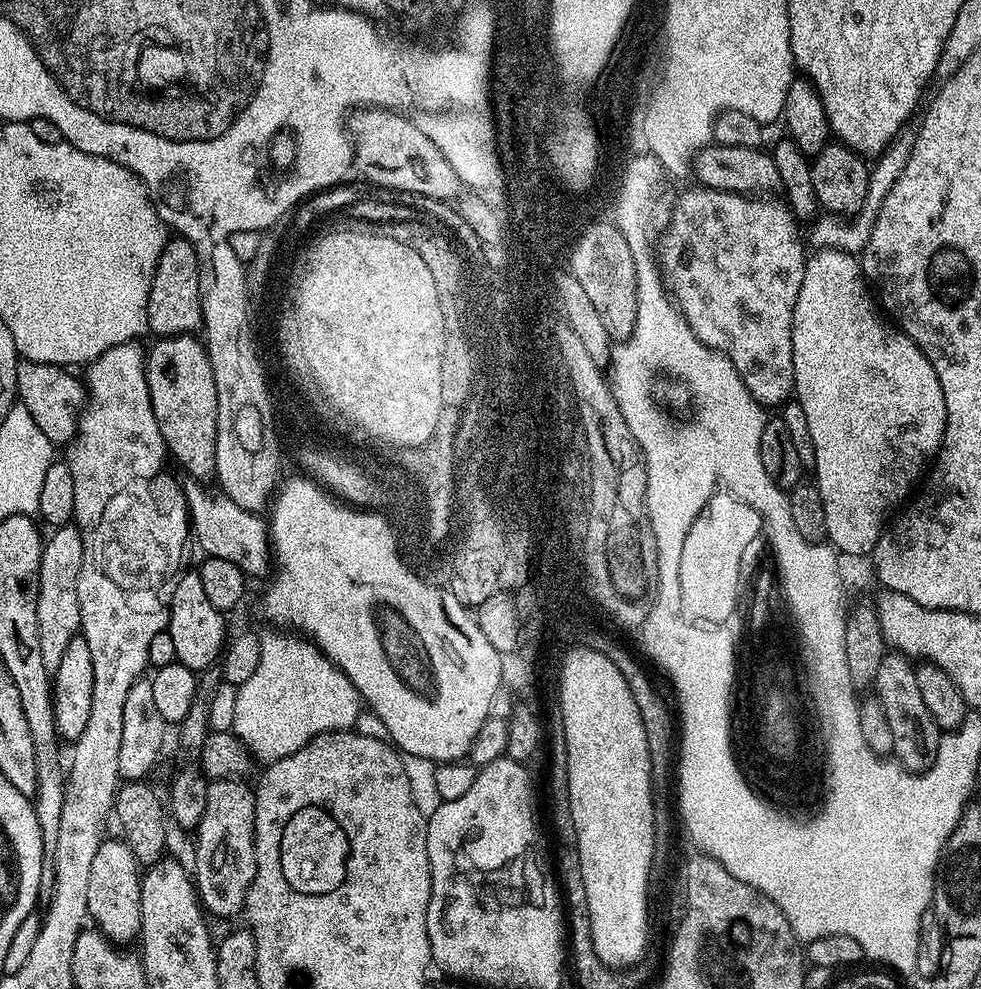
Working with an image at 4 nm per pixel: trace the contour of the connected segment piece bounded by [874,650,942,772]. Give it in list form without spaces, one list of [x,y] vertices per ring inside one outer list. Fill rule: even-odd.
[[[895,650],[886,651],[874,683],[874,695],[882,702],[882,708],[886,710],[886,720],[890,722],[895,759],[908,772],[925,772],[936,757],[942,729],[934,722],[930,710],[926,710],[913,661]]]

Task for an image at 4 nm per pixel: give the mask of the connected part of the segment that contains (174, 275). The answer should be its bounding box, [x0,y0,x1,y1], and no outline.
[148,238,203,337]

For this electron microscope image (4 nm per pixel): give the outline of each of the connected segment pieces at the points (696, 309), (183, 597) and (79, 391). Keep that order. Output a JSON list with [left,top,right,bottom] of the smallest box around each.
[[654,186,805,406],[166,571,226,674],[16,359,86,446]]

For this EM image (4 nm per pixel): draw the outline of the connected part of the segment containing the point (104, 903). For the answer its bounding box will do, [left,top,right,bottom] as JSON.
[88,839,142,946]

